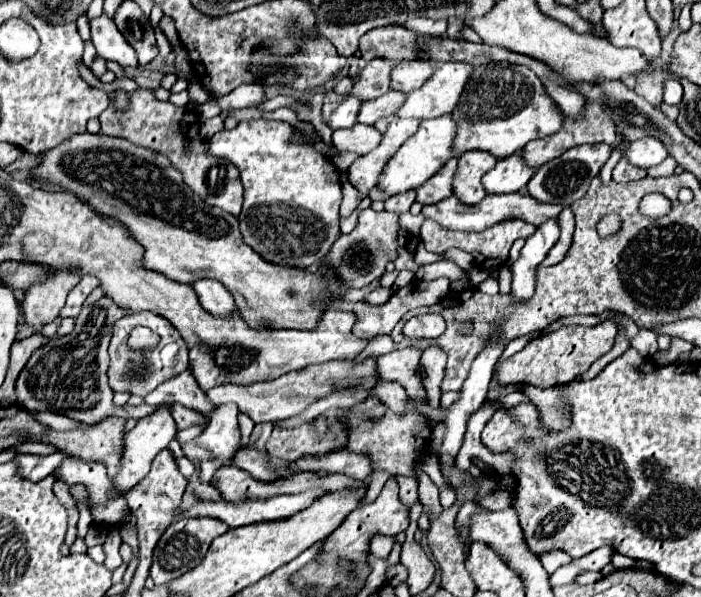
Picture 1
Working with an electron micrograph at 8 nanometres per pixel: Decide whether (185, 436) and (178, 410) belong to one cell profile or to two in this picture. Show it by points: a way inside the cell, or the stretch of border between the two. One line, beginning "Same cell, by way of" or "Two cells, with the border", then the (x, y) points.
Two cells, with the border (180, 430), (187, 429), (193, 425), (199, 425), (199, 427), (201, 427), (201, 429), (203, 430)

